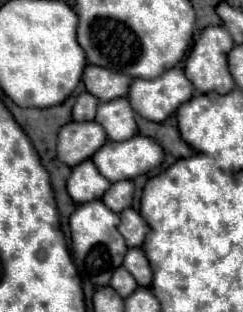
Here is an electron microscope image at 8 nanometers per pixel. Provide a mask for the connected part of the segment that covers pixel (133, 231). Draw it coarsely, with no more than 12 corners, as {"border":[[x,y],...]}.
{"border":[[133,208],[121,212],[127,246],[143,246],[149,226]]}

